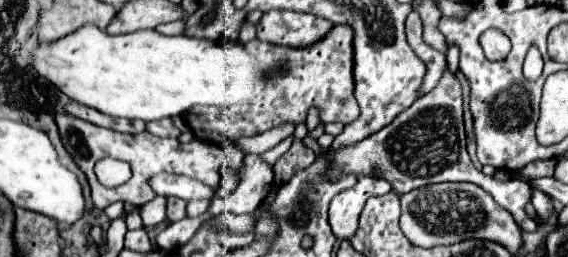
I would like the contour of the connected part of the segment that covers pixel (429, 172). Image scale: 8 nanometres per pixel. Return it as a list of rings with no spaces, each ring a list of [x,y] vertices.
[[[443,74],[439,84],[411,108],[401,112],[389,126],[381,128],[379,132],[367,136],[359,144],[343,146],[333,152],[331,164],[327,168],[329,180],[339,180],[345,174],[353,176],[383,176],[397,194],[407,194],[413,188],[421,188],[427,184],[437,182],[473,182],[487,190],[497,204],[507,208],[515,222],[525,232],[535,232],[537,222],[529,220],[525,214],[525,206],[531,200],[531,188],[527,180],[507,180],[497,182],[491,176],[485,176],[479,172],[469,154],[467,154],[467,140],[465,140],[465,128],[463,128],[463,92],[461,82],[455,74]]]

